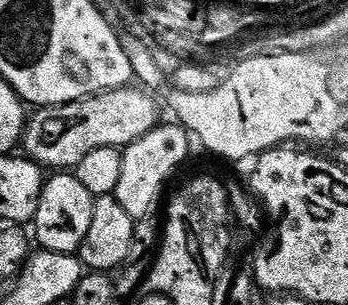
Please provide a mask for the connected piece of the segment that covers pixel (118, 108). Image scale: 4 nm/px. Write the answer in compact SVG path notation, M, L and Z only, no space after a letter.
M141 87L114 89L110 93L100 93L85 101L73 101L67 105L42 107L29 118L24 134L25 156L39 167L50 171L66 171L76 167L88 151L100 147L125 147L140 139L154 126L160 117L154 110L154 101L149 92Z

